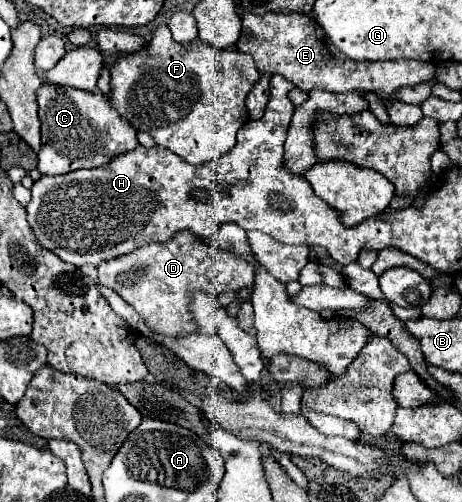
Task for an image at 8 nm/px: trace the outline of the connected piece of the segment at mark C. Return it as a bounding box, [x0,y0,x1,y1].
[36,84,138,174]

